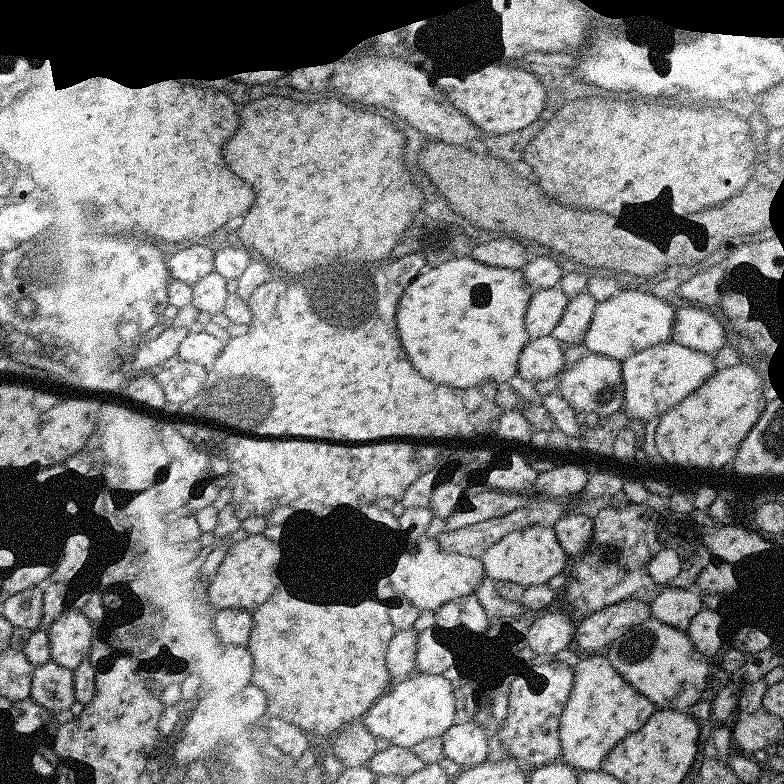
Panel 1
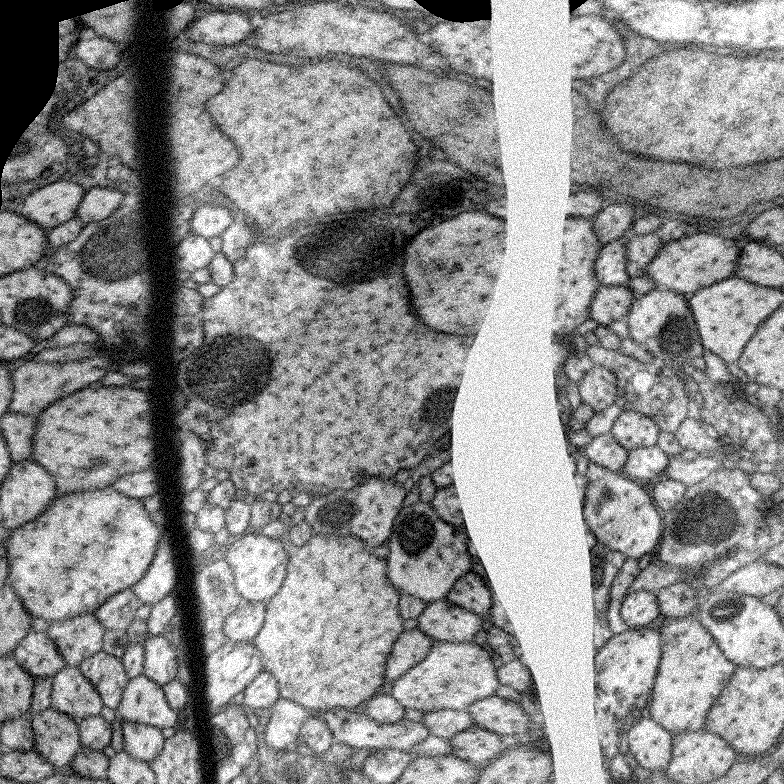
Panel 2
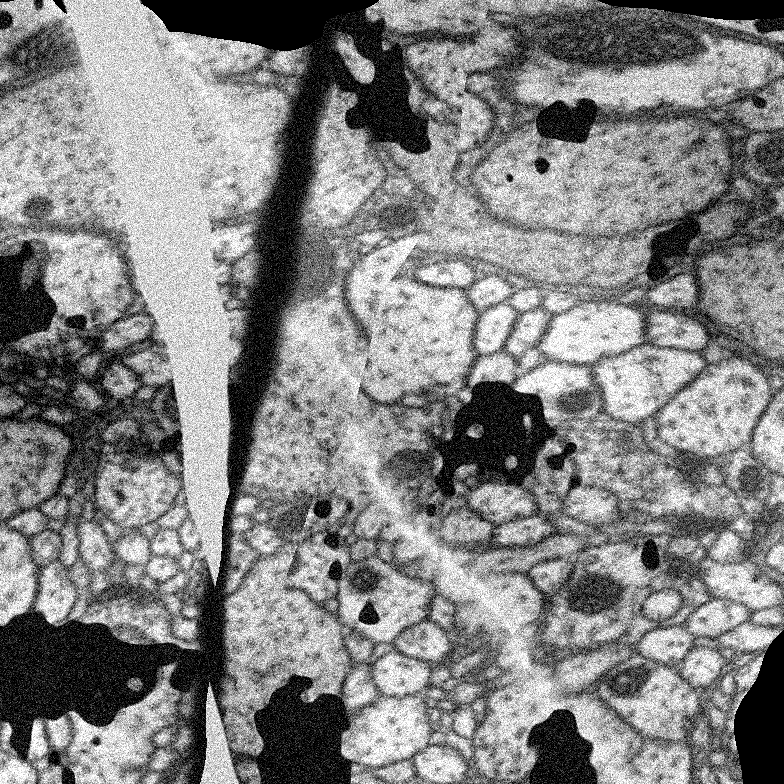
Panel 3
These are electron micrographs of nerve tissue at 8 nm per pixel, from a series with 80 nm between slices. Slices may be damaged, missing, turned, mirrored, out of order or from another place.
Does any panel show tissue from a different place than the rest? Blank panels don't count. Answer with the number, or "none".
none

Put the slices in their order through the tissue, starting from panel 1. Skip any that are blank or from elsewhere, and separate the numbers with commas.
1, 3, 2

